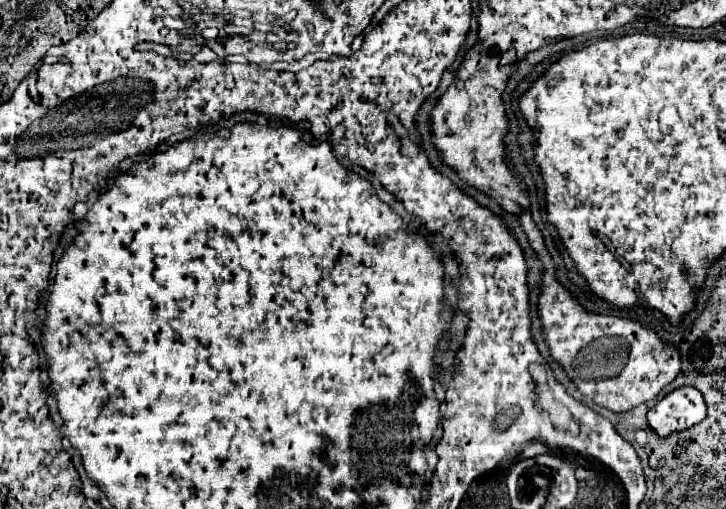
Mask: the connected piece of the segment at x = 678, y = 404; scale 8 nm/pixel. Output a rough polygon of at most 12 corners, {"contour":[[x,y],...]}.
{"contour":[[694,387],[670,391],[648,411],[660,437],[690,429],[706,403]]}

